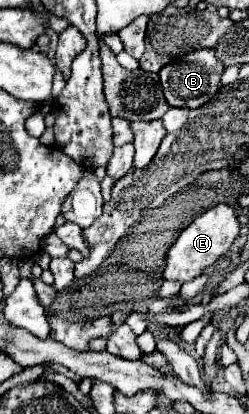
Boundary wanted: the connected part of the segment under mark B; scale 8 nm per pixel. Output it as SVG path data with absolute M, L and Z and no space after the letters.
M203 49L203 51L193 51L185 57L179 57L171 63L167 63L159 71L159 77L161 77L161 87L165 93L165 99L171 107L197 109L217 95L221 73L223 73L223 65L219 65L219 59L215 59L213 49Z

